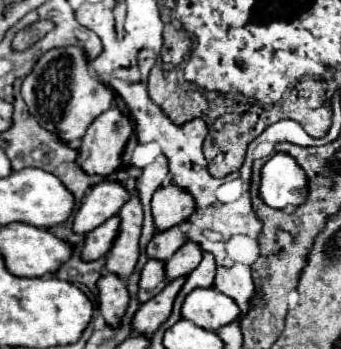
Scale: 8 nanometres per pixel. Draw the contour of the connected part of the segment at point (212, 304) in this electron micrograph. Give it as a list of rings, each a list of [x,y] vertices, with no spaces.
[[[195,288],[187,294],[181,316],[205,330],[219,330],[239,316],[237,304],[215,288]]]

